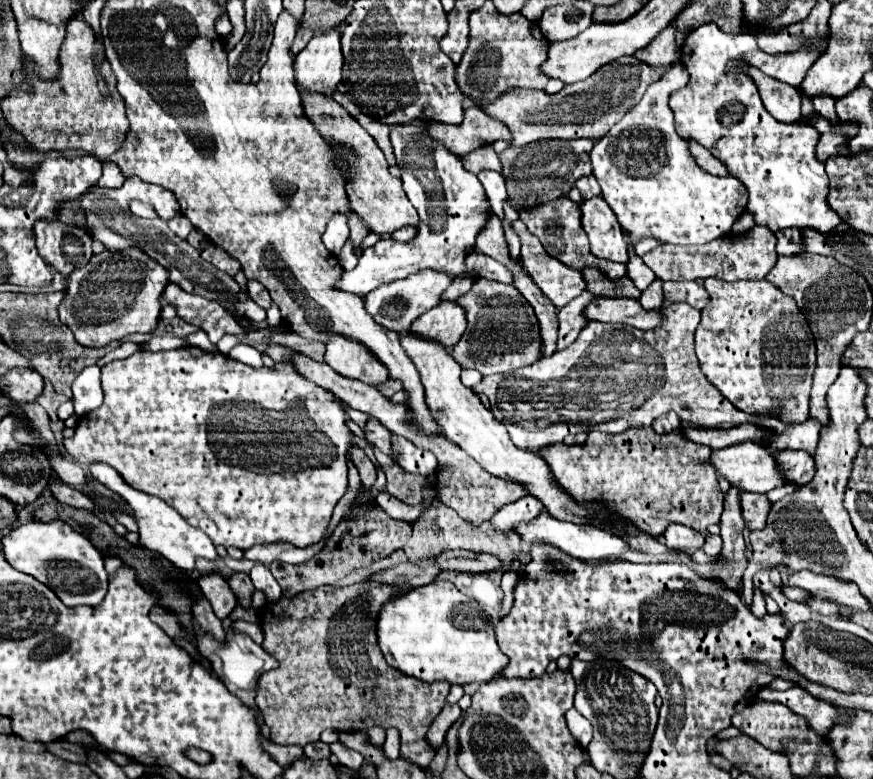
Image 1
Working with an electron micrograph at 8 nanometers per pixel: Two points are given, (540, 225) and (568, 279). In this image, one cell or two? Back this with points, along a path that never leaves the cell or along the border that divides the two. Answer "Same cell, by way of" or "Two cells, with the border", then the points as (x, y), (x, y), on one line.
Two cells, with the border (519, 219), (530, 230), (530, 233), (534, 234), (541, 241), (541, 244), (551, 256), (554, 256), (557, 260), (571, 268), (582, 271)

